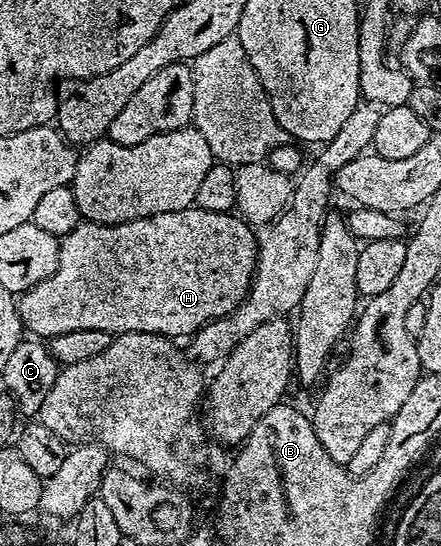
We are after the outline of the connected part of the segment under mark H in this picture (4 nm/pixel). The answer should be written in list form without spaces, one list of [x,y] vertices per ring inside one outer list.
[[[196,205],[187,209],[179,209],[175,213],[159,213],[151,217],[143,217],[115,225],[83,221],[60,240],[59,265],[51,273],[51,277],[39,281],[39,285],[35,285],[17,299],[17,312],[21,315],[22,328],[33,337],[52,337],[71,333],[75,329],[103,329],[114,337],[126,335],[132,331],[166,337],[192,336],[193,332],[199,330],[204,323],[209,323],[212,319],[222,319],[223,316],[232,313],[245,300],[249,286],[253,284],[253,271],[257,267],[259,239],[258,236],[253,236],[253,231],[254,228],[246,223],[240,214],[227,211],[208,211]]]

